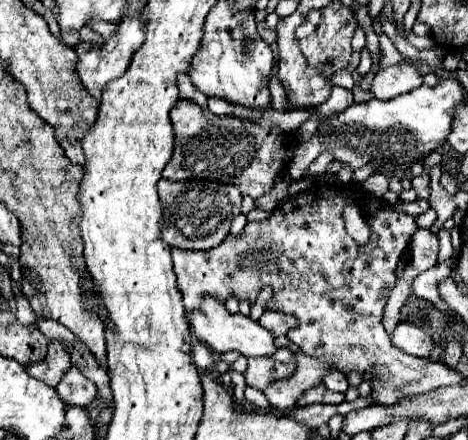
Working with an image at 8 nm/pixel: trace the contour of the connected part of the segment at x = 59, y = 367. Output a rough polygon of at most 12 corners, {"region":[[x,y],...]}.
{"region":[[50,341],[48,355],[28,373],[50,387],[72,367],[62,341]]}

